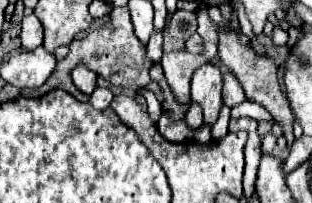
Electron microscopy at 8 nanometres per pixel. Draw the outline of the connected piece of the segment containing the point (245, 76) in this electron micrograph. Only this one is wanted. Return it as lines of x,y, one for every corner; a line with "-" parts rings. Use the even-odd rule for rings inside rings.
230,26
218,28
218,58
220,64
224,64
242,84
246,98
252,102
262,104
272,118
284,128
284,138
286,138
286,150
290,150
292,142
294,142
294,134
292,134
292,124
294,124
294,114
290,112
288,106
288,98
282,94
278,78
276,78
276,66
272,62
272,58
268,58
266,54
258,54
246,38
242,38
238,32
234,32

